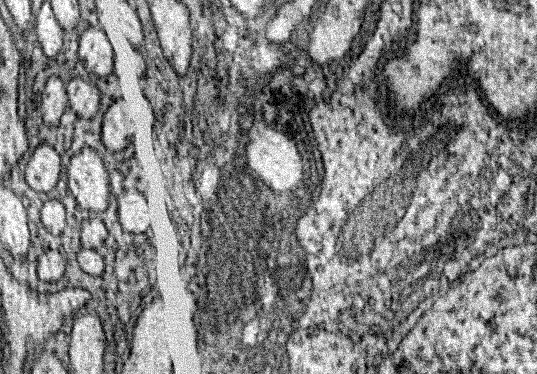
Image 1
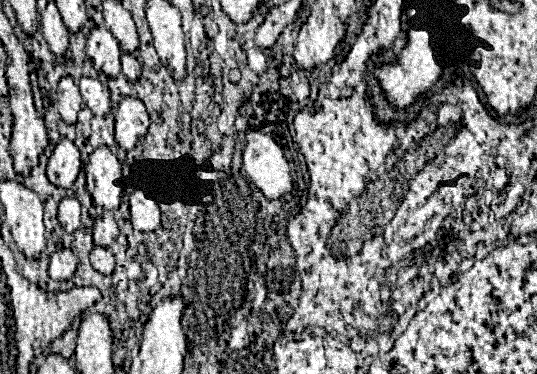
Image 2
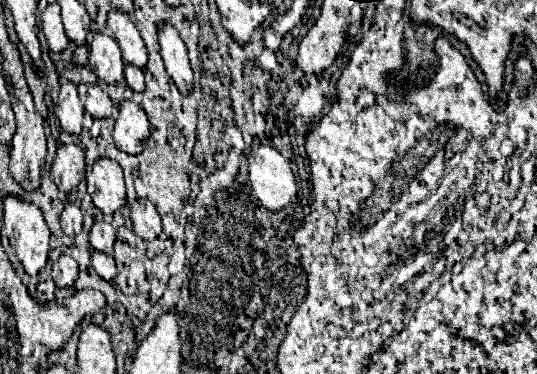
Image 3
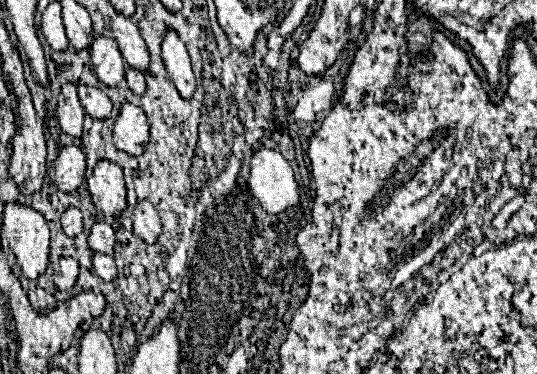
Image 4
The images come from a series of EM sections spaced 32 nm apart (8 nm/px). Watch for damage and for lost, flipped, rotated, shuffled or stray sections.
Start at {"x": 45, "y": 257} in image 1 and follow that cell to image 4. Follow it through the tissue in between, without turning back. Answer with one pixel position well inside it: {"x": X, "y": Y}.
{"x": 66, "y": 273}

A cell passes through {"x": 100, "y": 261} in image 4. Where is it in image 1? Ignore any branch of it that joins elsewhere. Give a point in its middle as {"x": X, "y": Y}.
{"x": 91, "y": 262}

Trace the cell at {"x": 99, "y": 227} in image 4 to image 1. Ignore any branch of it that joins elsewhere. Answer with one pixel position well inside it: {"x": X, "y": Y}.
{"x": 95, "y": 232}

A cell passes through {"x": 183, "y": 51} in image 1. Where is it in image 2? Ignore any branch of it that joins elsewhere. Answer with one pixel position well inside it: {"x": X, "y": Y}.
{"x": 164, "y": 21}

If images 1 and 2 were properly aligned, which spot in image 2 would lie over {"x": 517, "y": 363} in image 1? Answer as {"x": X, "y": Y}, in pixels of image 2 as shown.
{"x": 515, "y": 364}

